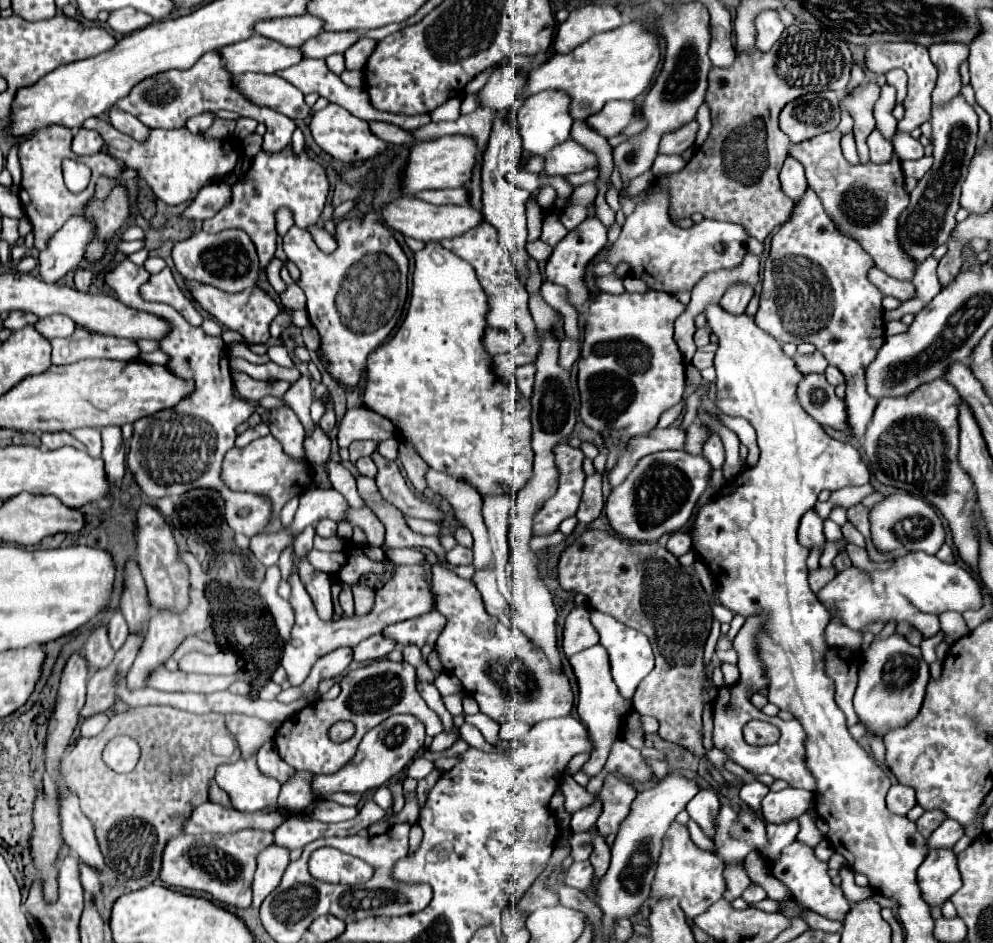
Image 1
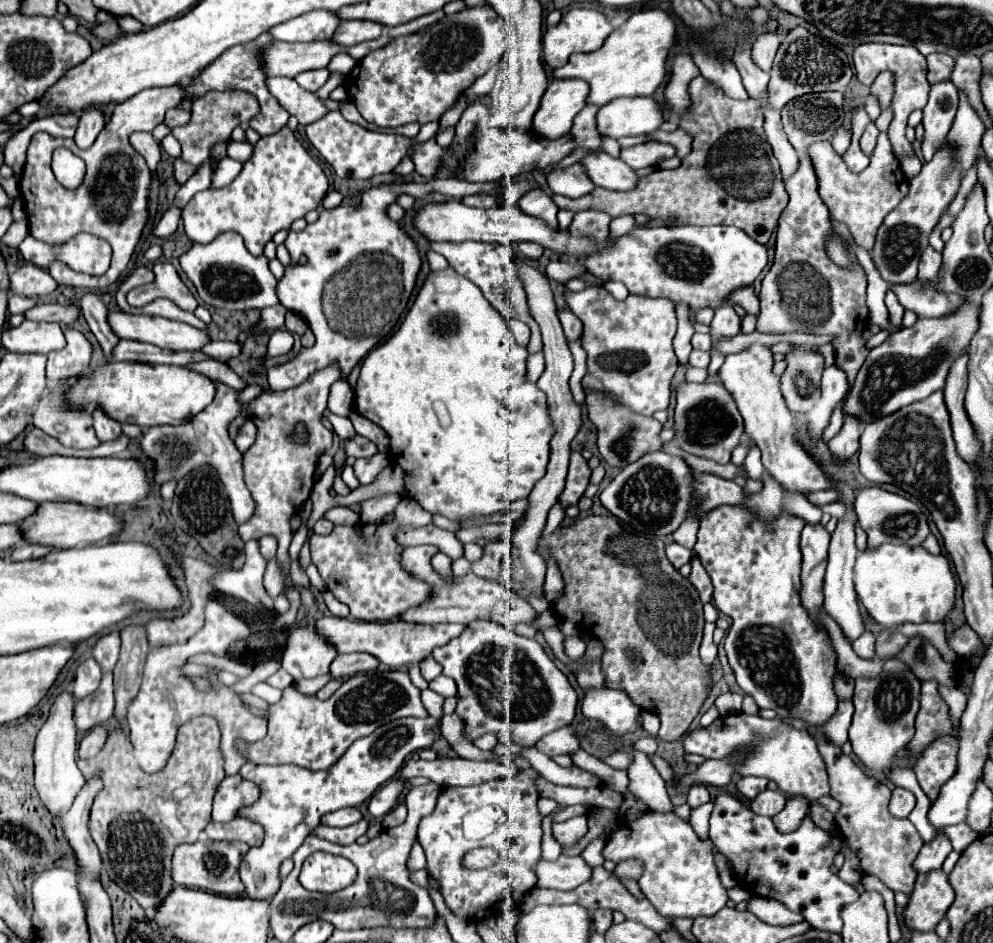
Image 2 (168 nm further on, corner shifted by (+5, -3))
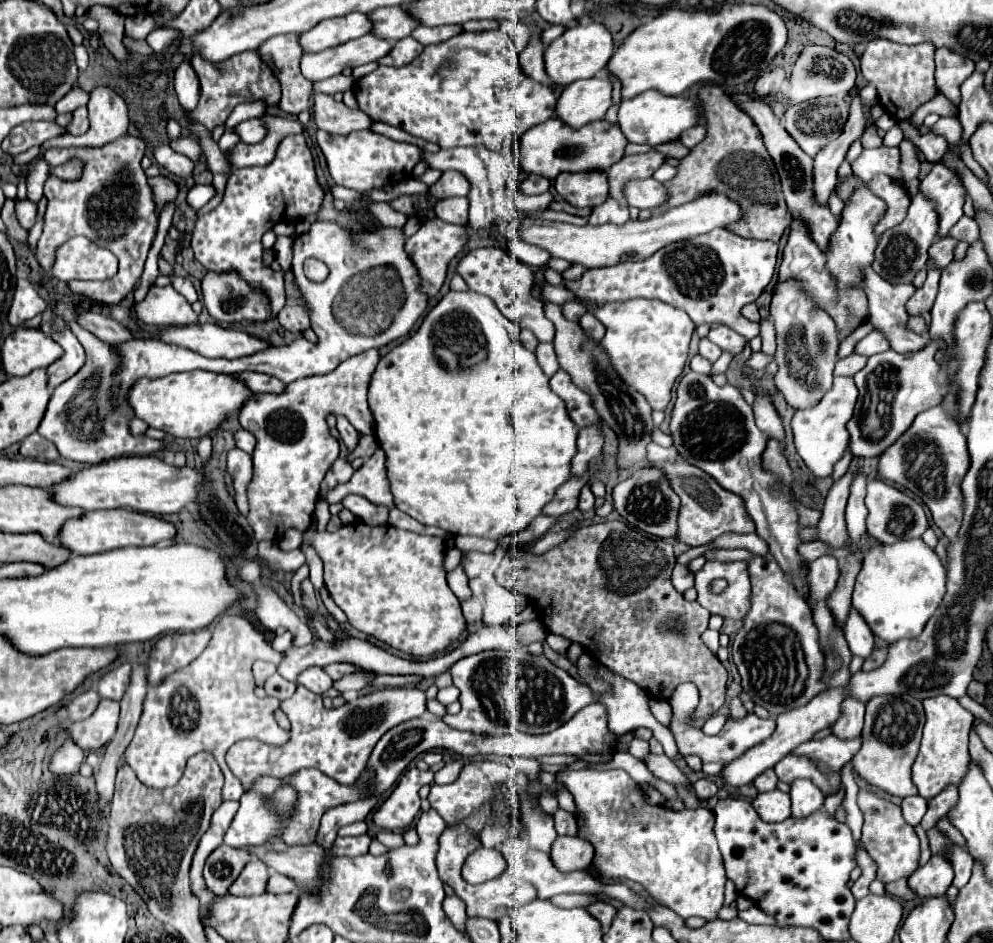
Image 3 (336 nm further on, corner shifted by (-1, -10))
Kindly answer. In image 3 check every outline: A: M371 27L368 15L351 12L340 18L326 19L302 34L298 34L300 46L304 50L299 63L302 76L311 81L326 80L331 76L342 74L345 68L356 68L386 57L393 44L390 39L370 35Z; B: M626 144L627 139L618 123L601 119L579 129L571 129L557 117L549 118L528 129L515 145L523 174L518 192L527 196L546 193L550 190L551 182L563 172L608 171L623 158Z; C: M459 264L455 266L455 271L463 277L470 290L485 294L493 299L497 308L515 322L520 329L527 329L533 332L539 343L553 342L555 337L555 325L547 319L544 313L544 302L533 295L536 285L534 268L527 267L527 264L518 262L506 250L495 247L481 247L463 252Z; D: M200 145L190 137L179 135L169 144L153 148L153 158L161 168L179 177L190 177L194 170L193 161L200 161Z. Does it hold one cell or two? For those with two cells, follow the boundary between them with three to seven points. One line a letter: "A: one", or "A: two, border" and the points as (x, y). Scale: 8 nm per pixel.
A: two, border (369, 34), (355, 37), (332, 48), (304, 53)
B: two, border (523, 176), (526, 174), (538, 174), (546, 177), (550, 182)
C: one
D: two, border (168, 144), (180, 152), (192, 161)

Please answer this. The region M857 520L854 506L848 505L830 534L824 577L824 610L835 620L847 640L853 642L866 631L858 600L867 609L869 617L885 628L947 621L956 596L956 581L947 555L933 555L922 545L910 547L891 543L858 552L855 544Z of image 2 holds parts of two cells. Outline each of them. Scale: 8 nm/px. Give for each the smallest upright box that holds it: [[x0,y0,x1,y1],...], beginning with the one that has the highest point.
[[824,505,866,642],[854,543,956,629]]

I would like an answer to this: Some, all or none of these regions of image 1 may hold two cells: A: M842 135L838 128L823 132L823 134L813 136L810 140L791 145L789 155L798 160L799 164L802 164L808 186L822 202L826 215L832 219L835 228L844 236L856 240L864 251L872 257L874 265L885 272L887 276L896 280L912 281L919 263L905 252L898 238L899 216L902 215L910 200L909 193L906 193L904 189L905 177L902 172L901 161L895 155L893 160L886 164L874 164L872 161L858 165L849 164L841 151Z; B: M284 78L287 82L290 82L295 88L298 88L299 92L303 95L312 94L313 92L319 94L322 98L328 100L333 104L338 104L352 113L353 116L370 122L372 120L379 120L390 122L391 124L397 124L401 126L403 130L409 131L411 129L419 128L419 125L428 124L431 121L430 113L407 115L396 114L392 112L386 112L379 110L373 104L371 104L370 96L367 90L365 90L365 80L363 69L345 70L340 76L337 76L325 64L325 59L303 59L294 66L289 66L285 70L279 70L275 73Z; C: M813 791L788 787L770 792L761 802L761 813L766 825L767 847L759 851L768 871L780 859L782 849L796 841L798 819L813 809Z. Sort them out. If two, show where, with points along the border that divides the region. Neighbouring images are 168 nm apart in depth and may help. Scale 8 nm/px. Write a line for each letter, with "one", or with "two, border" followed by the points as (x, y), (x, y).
A: one
B: two, border (340, 76), (350, 86), (364, 87)
C: two, border (797, 819), (784, 823), (767, 823)

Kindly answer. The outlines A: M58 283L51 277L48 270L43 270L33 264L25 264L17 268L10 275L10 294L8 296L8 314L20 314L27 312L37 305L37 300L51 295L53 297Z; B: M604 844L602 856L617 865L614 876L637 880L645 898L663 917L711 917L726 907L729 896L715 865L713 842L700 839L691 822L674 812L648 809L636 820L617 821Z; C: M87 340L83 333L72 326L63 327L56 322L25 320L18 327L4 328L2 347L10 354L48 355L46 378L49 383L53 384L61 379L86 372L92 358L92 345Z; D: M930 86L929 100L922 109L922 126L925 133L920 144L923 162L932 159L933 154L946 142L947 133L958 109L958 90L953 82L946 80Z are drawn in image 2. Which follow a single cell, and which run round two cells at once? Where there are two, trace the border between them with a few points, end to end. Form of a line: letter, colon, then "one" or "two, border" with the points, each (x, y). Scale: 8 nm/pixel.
A: two, border (10, 294), (20, 294), (37, 299)
B: two, border (616, 864), (626, 859), (637, 859), (641, 863), (641, 873), (637, 880)
C: two, border (63, 327), (61, 329), (65, 339), (64, 346), (47, 354)
D: one

